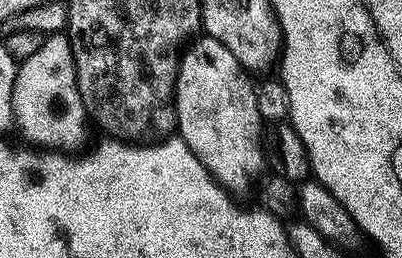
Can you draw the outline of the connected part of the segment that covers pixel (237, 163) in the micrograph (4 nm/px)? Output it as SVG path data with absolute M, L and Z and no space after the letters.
M207 34L197 35L181 51L180 62L176 65L174 103L178 135L186 142L186 146L190 146L190 150L194 150L196 163L201 164L204 171L215 178L217 185L223 187L225 184L228 188L244 188L248 184L248 172L256 172L260 166L262 168L261 143L258 141L262 121L258 114L256 90L253 81L248 81L248 76L249 73L238 62L238 58L234 58L234 54L230 54L230 50L226 50L218 38Z

